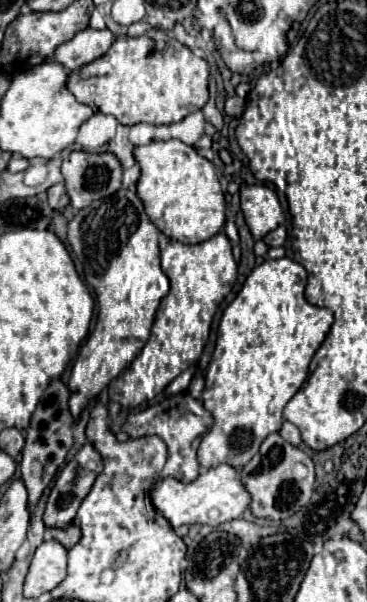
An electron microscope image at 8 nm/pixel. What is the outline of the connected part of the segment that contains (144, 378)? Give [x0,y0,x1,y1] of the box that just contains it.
[109,233,237,409]

